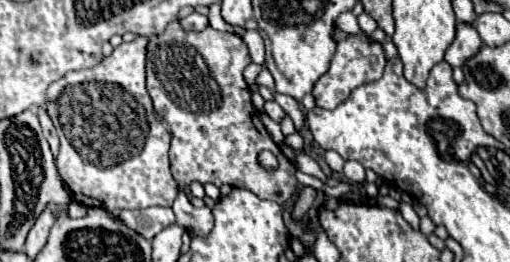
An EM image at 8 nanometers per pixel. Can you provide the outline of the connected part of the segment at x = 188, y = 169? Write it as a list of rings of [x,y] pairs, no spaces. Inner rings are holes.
[[[171,21],[161,35],[149,39],[147,91],[153,99],[155,111],[167,121],[169,131],[173,135],[169,159],[171,159],[171,173],[177,183],[189,185],[193,181],[199,181],[201,185],[213,183],[217,187],[221,185],[243,187],[253,191],[261,199],[269,199],[283,205],[297,191],[295,165],[273,143],[271,135],[267,133],[265,125],[259,119],[259,113],[251,103],[251,91],[243,79],[243,71],[249,63],[251,63],[249,51],[241,37],[215,31],[211,27],[205,27],[203,31],[185,31],[179,25],[179,21]],[[265,149],[277,157],[279,165],[275,169],[265,169],[259,163],[259,153]]]

